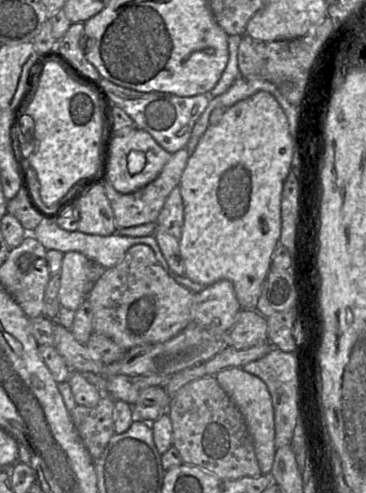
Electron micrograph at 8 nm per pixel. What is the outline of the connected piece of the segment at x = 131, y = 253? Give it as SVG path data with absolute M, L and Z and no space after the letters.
M145 244L131 246L123 261L103 271L92 286L87 300L92 308L93 332L103 334L126 351L136 346L166 342L180 333L191 322L194 293L176 282L162 268L151 247Z

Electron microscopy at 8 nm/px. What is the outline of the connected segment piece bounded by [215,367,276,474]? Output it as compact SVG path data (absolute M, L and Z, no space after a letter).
M242 367L225 368L215 374L215 378L244 418L261 473L270 473L276 448L274 443L274 411L266 384L259 377L244 371Z

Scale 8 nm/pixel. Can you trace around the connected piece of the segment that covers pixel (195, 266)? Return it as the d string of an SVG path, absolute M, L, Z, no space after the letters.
M258 91L252 96L241 100L227 108L216 125L209 125L200 138L196 149L189 155L187 164L181 175L179 188L183 202L184 220L179 239L179 250L184 262L185 276L195 283L210 285L219 280L227 279L232 282L238 302L242 309L254 309L261 294L263 282L269 272L271 257L281 234L281 194L283 183L289 173L292 157L293 142L289 133L287 117L275 99L266 91Z

